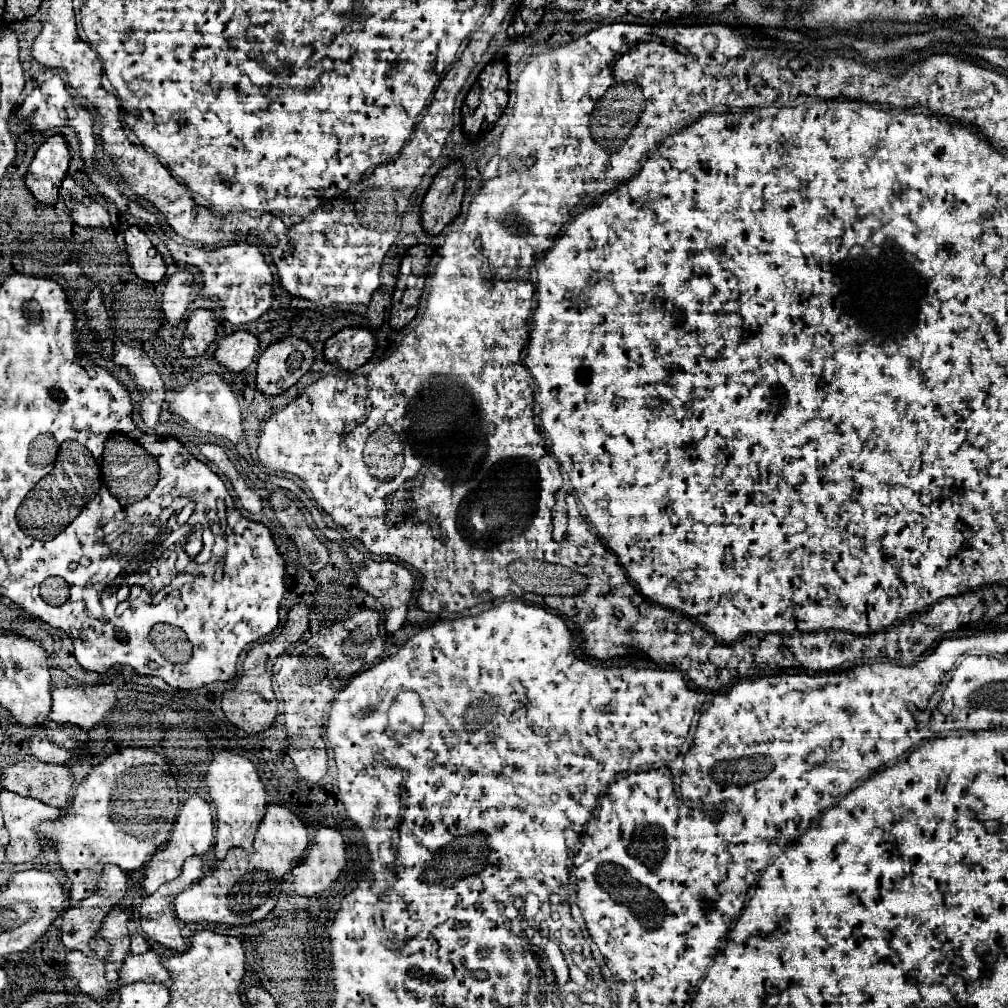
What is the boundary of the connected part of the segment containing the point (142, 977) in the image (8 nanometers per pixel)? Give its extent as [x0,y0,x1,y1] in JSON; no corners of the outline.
[118,950,170,986]

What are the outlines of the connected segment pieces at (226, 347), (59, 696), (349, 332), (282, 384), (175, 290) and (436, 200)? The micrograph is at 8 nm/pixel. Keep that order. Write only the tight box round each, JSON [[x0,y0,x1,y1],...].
[[214,330,260,374],[48,676,124,730],[324,328,376,372],[256,338,314,396],[160,270,194,326],[422,162,464,236]]

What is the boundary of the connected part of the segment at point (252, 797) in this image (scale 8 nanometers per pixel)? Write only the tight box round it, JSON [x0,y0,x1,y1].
[204,752,266,860]

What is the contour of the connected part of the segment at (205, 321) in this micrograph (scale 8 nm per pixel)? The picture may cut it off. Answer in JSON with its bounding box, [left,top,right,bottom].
[182,310,216,358]

